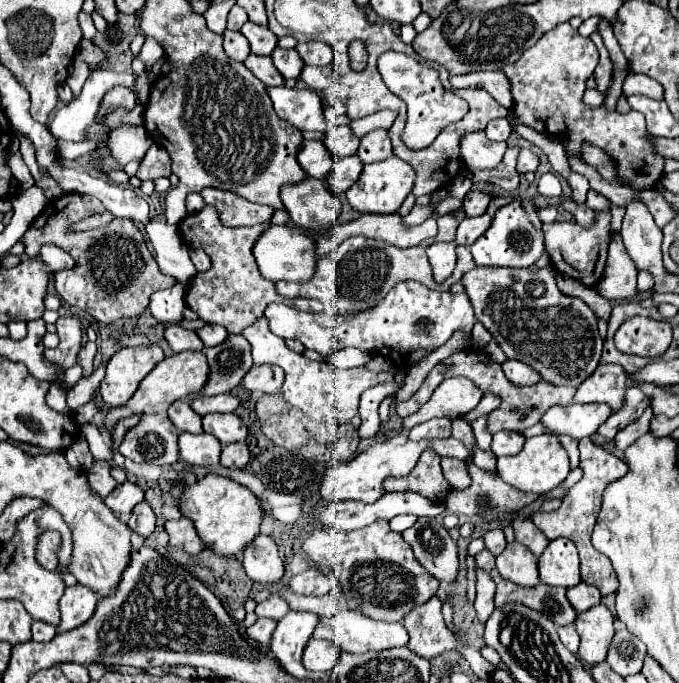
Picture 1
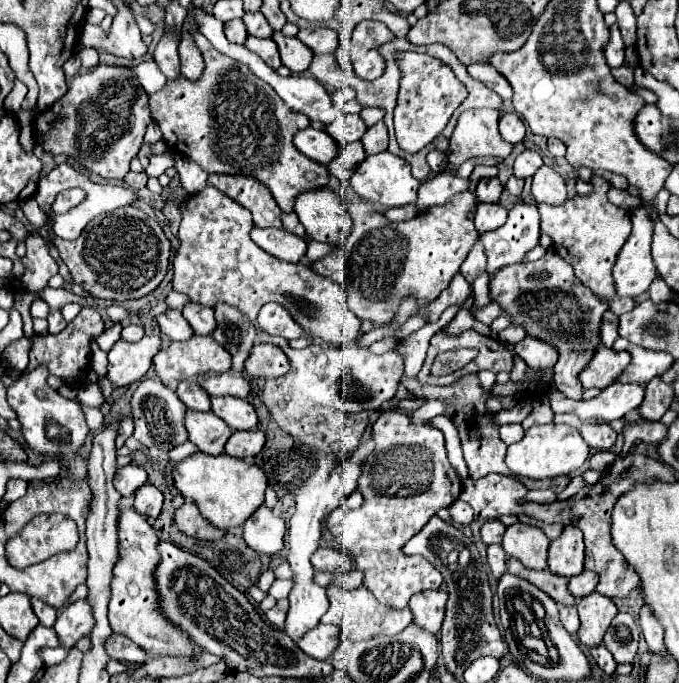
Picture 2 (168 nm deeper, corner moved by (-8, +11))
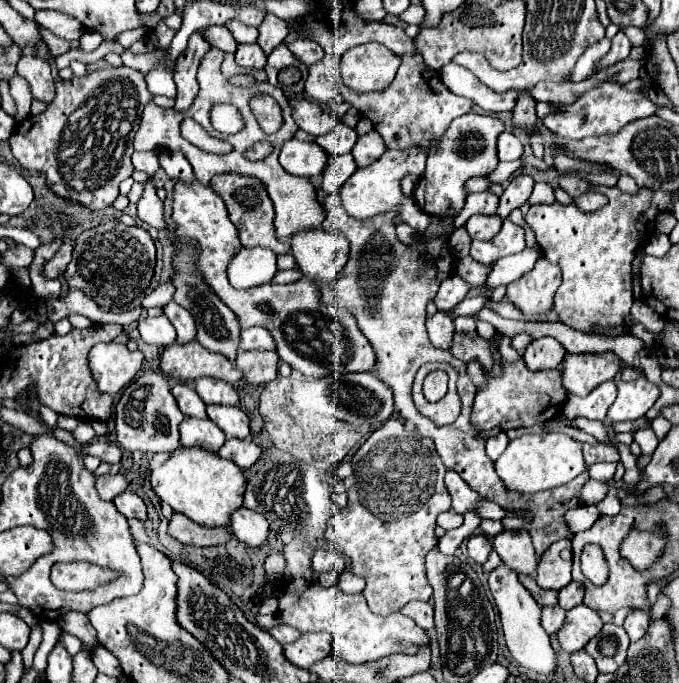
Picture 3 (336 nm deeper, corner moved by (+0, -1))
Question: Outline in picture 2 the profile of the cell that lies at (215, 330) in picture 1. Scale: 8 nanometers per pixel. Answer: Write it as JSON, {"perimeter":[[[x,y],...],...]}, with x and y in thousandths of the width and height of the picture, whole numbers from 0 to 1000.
{"perimeter":[[[281,442],[281,445],[275,445],[270,451],[270,463],[284,477],[287,489],[308,492],[320,480],[320,469],[317,469],[317,454],[314,451],[302,451],[296,445],[284,445]]]}

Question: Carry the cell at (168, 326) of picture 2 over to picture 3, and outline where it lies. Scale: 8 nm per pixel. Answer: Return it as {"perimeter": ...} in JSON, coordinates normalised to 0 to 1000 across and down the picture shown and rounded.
{"perimeter":[[[231,463],[231,466],[208,466],[205,469],[205,489],[214,501],[231,504],[231,507],[252,507],[258,504],[258,480],[246,469],[246,463]]]}

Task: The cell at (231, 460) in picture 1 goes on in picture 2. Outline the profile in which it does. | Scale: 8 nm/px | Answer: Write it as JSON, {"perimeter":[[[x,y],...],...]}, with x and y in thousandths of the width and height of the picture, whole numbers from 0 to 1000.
{"perimeter":[[[381,630],[343,633],[331,650],[331,665],[346,671],[373,671],[384,662],[390,650],[390,635]]]}

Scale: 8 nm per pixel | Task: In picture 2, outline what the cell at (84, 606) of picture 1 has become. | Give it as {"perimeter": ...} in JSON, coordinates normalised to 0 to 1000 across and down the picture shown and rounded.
{"perimeter":[[[119,876],[119,878],[105,881],[96,890],[90,890],[78,919],[87,928],[90,946],[108,949],[116,934],[128,931],[137,922],[137,890],[134,890],[131,878]]]}

